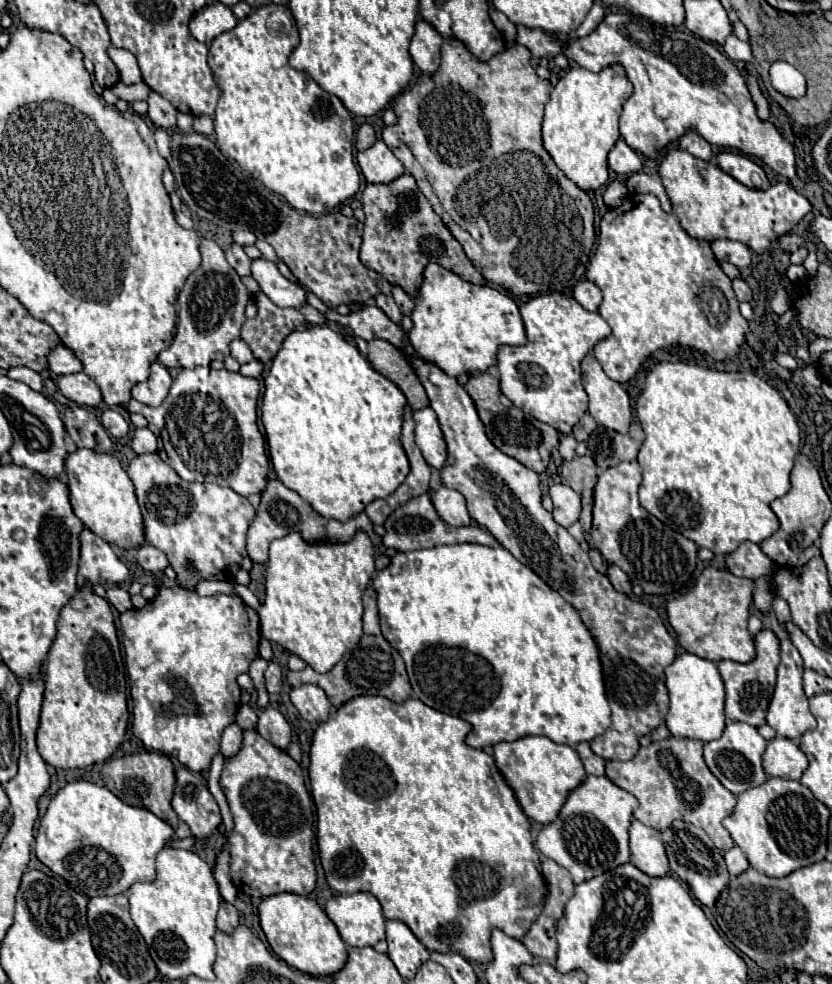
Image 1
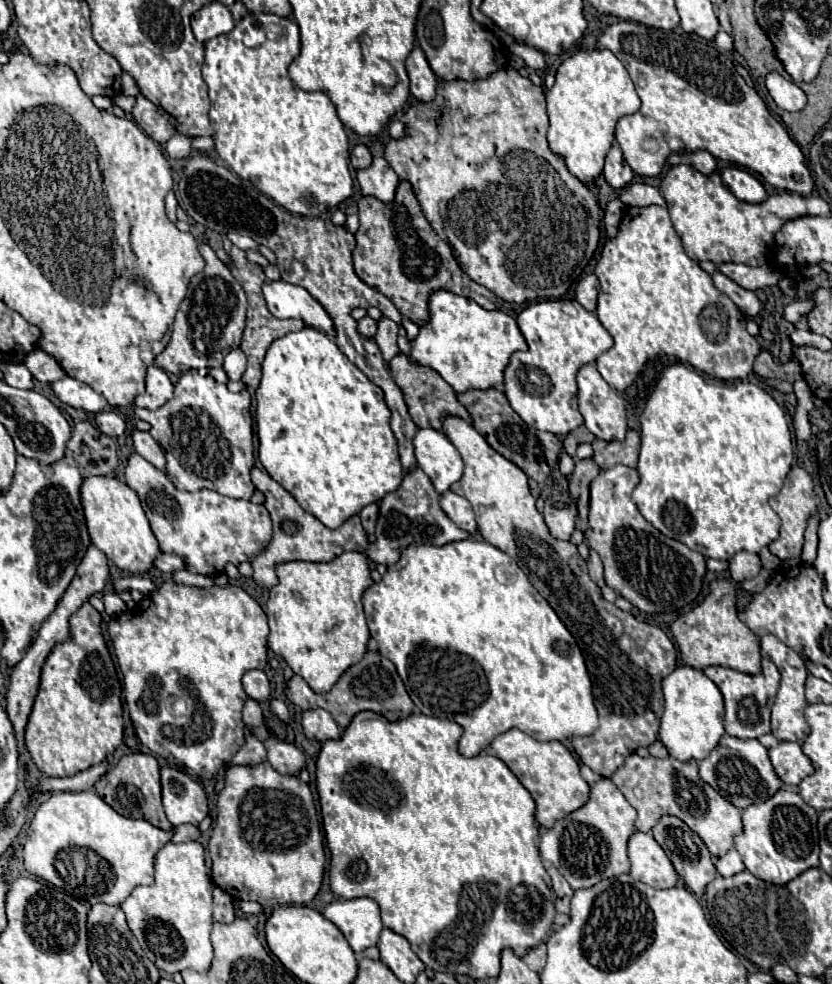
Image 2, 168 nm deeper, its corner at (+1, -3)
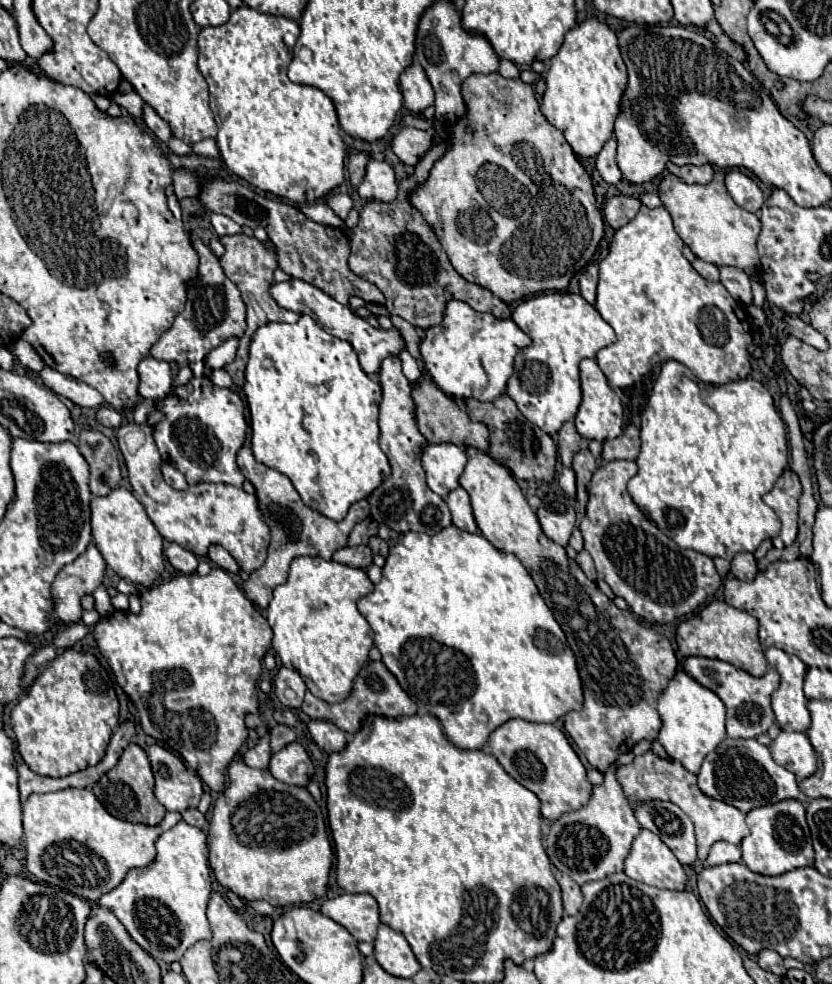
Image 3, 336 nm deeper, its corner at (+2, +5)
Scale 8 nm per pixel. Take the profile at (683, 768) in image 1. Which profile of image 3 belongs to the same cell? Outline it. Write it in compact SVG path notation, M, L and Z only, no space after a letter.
M651 750L647 754L635 756L635 760L627 766L617 768L617 780L623 786L625 796L633 806L649 800L667 800L677 804L695 824L695 836L697 836L697 858L703 862L709 854L709 848L719 842L731 842L735 846L741 844L741 840L749 834L749 828L745 824L745 814L739 812L735 806L729 806L725 802L717 802L711 798L705 798L705 794L697 788L697 776L687 772L679 762L669 762L665 758L659 758Z

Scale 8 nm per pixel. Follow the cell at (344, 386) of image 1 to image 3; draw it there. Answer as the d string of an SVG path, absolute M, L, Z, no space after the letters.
M301 316L295 324L279 324L279 322L269 322L265 326L261 326L249 344L249 362L245 368L245 386L243 386L243 394L247 398L247 406L249 406L249 414L251 414L251 450L257 462L265 464L271 470L277 470L281 474L285 474L295 490L299 492L301 500L311 506L313 510L321 512L323 516L331 518L331 520L343 520L351 508L351 504L367 498L391 472L389 460L383 454L381 446L379 446L379 402L381 402L381 386L371 380L359 366L357 354L353 350L353 346L345 340L339 340L331 334L327 334L323 328L319 328L315 324L315 320L311 316Z

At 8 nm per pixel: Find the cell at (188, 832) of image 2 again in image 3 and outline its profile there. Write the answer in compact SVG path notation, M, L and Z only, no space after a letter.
M187 808L185 812L181 812L181 816L183 816L183 820L185 820L187 824L191 824L191 826L197 826L197 828L203 828L203 826L207 824L207 818L205 818L205 814L201 814L197 808Z

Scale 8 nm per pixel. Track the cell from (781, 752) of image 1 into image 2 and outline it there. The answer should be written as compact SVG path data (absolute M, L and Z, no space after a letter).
M780 742L776 748L768 750L774 772L786 786L798 786L802 778L814 772L810 758L802 752L798 742Z

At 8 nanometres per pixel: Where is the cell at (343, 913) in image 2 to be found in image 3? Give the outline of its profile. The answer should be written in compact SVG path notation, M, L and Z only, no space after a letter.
M341 894L325 900L321 914L347 928L355 940L373 942L377 936L379 908L369 894Z

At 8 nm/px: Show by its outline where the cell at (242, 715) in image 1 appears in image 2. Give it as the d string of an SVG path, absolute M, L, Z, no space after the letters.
M246 728L246 742L244 742L244 746L234 754L232 762L234 762L234 764L252 766L252 764L264 762L264 758L266 758L266 748L264 748L264 744L252 734L250 728Z

